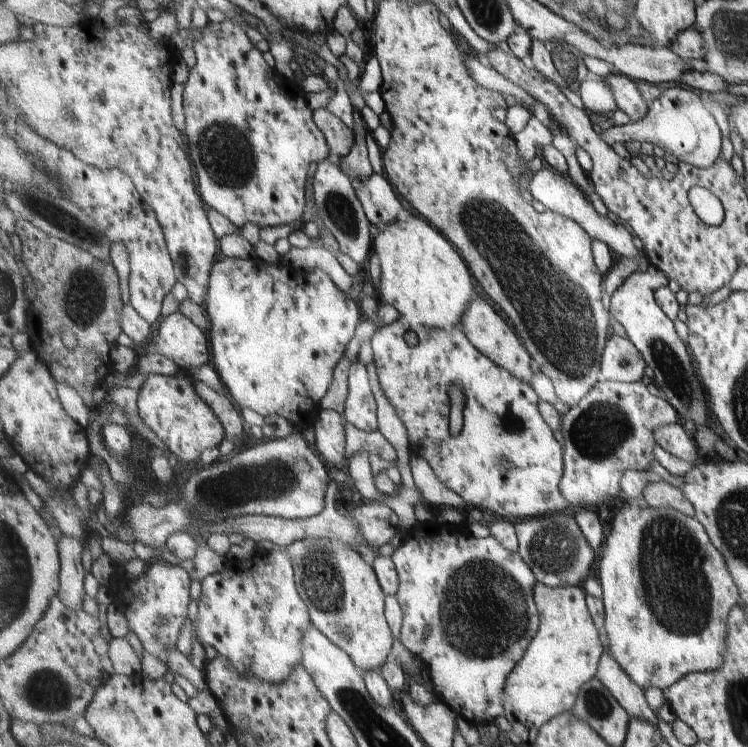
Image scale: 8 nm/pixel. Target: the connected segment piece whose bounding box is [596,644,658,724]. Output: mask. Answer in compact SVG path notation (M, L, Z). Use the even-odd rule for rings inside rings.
M609 646L601 657L597 678L616 696L632 717L639 717L657 724L657 715L646 699L646 691L641 688L619 664Z

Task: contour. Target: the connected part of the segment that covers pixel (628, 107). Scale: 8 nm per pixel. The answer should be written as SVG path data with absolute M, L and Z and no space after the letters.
M612 69L603 80L611 87L619 110L631 116L633 122L641 120L649 112L650 105L644 101L631 77Z

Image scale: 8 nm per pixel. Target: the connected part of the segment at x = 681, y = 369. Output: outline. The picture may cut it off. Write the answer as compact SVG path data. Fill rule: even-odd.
M651 264L646 273L637 271L628 276L622 285L611 294L610 312L626 330L626 334L637 345L646 363L654 372L654 381L660 392L680 413L681 421L691 420L696 425L707 426L710 401L704 384L693 366L693 358L685 342L677 336L673 319L657 302L656 290L669 282L666 274Z

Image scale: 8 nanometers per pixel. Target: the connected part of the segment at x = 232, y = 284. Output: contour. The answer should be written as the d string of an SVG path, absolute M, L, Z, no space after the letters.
M223 256L221 260L217 259L213 263L213 268L210 272L210 281L204 305L211 321L209 334L215 372L218 374L226 393L229 394L235 406L239 409L250 408L264 418L269 415L282 416L289 422L292 422L295 427L297 424L301 424L301 420L303 420L303 406L307 406L309 402L317 406L319 402L322 402L324 396L328 394L337 365L345 357L348 344L355 338L357 327L361 322L361 312L359 312L359 306L355 304L355 300L349 300L347 293L337 288L337 284L331 280L331 276L325 270L315 267L305 270L296 269L289 262L277 262L277 264L272 265L257 256L251 259L230 256Z

